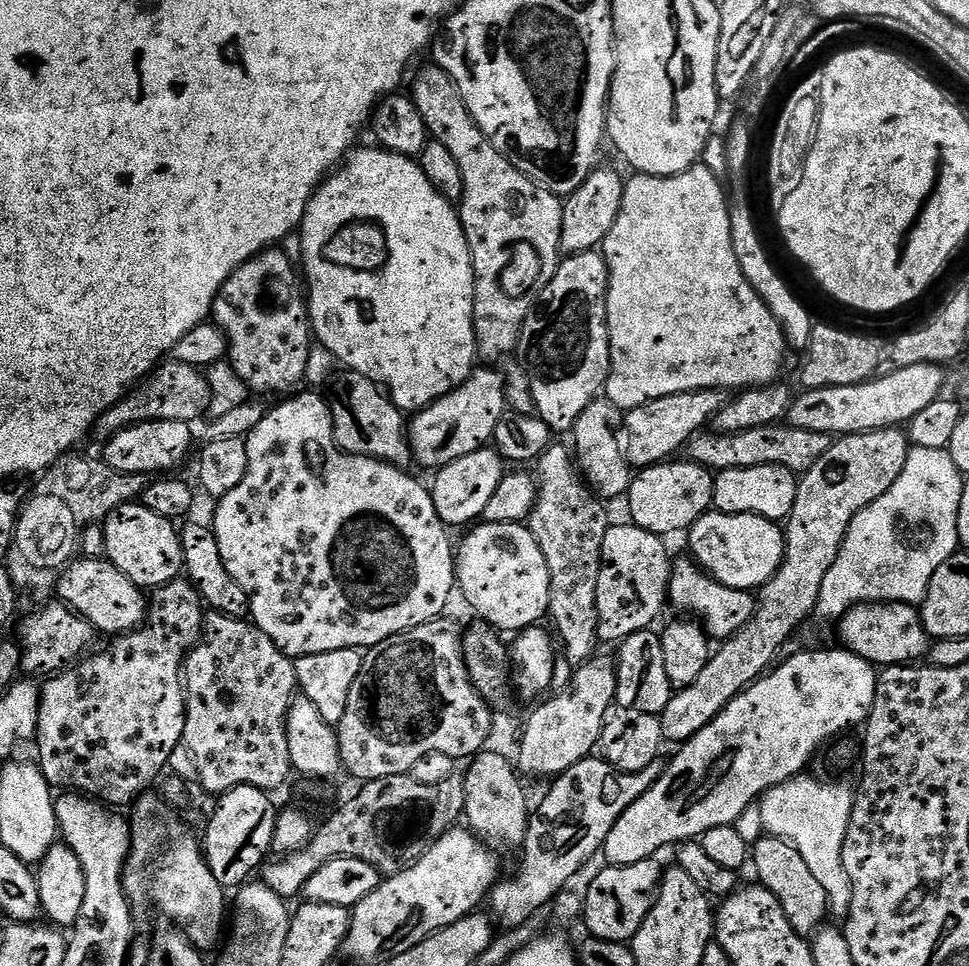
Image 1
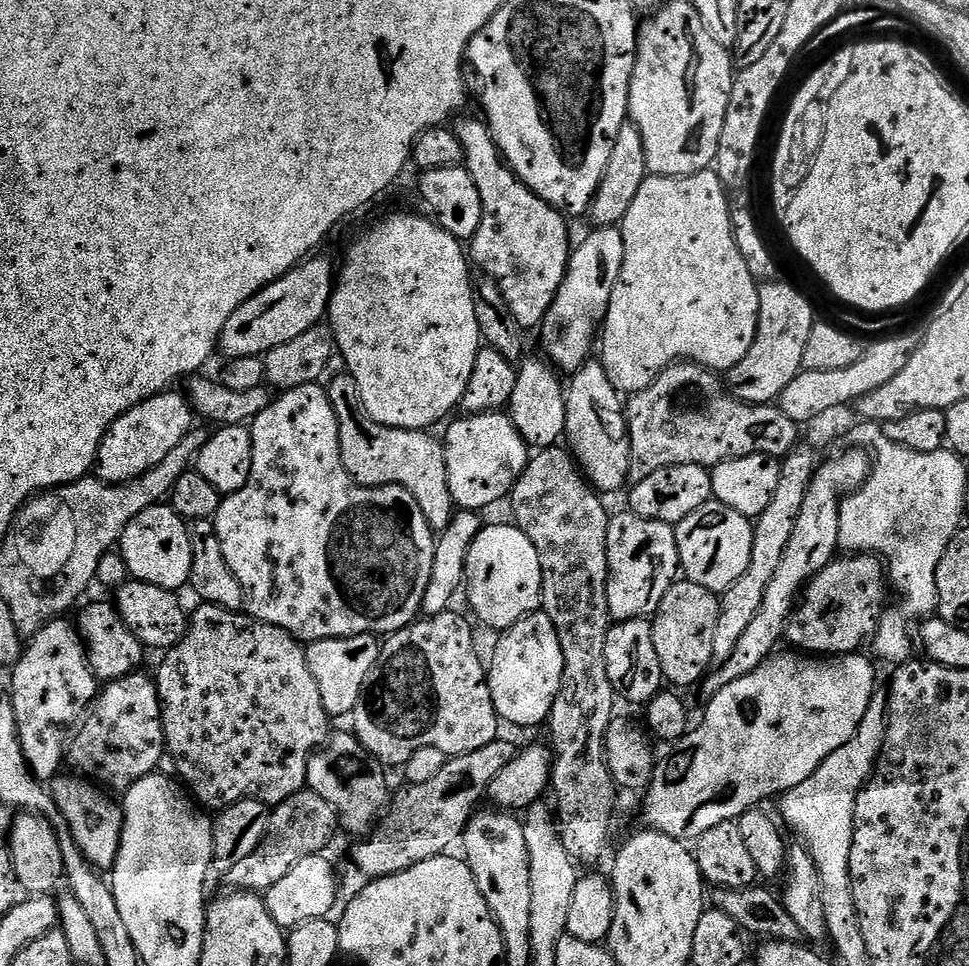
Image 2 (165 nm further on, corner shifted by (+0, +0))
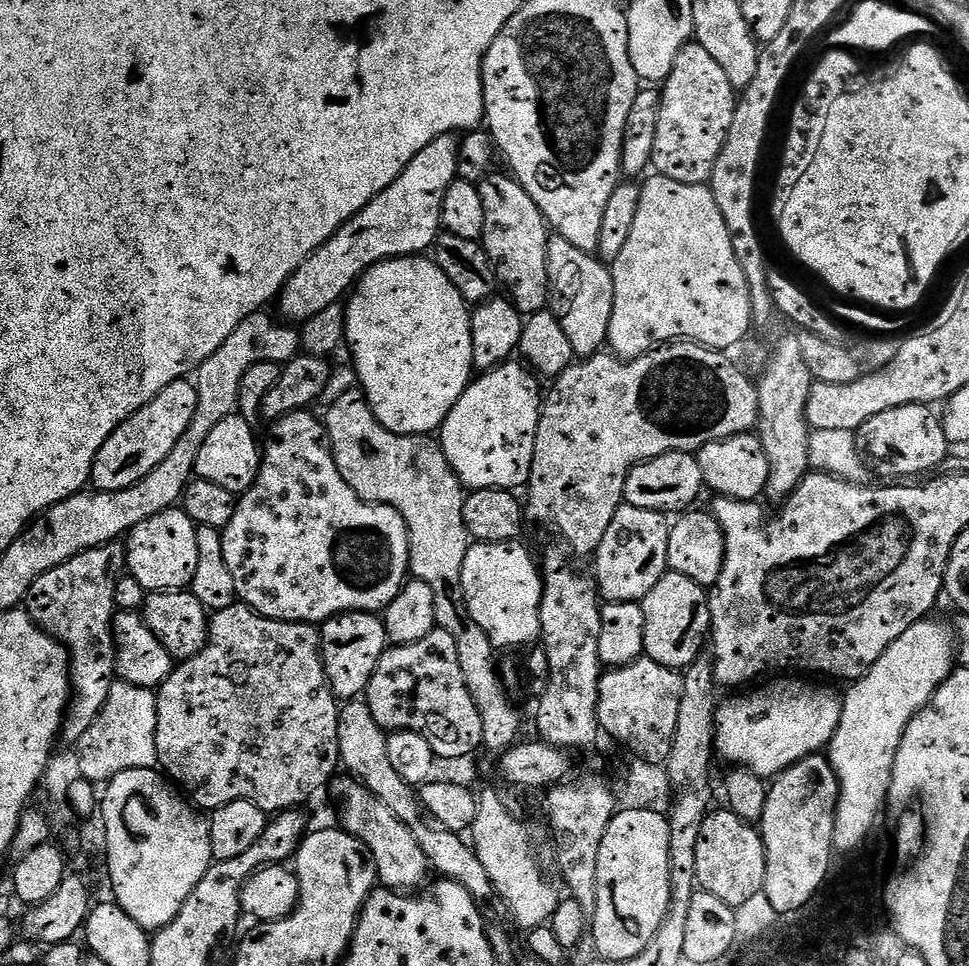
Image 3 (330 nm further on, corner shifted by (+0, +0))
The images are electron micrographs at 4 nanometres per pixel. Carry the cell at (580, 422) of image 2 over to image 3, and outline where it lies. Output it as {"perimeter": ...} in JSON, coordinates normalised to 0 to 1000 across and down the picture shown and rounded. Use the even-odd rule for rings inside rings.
{"perimeter":[[[570,242],[566,246],[566,284],[572,288],[568,294],[570,322],[578,330],[591,367],[599,373],[614,369],[626,355],[630,325],[633,324],[634,288],[631,276],[612,262],[596,259],[592,251],[584,251],[584,246]]]}

